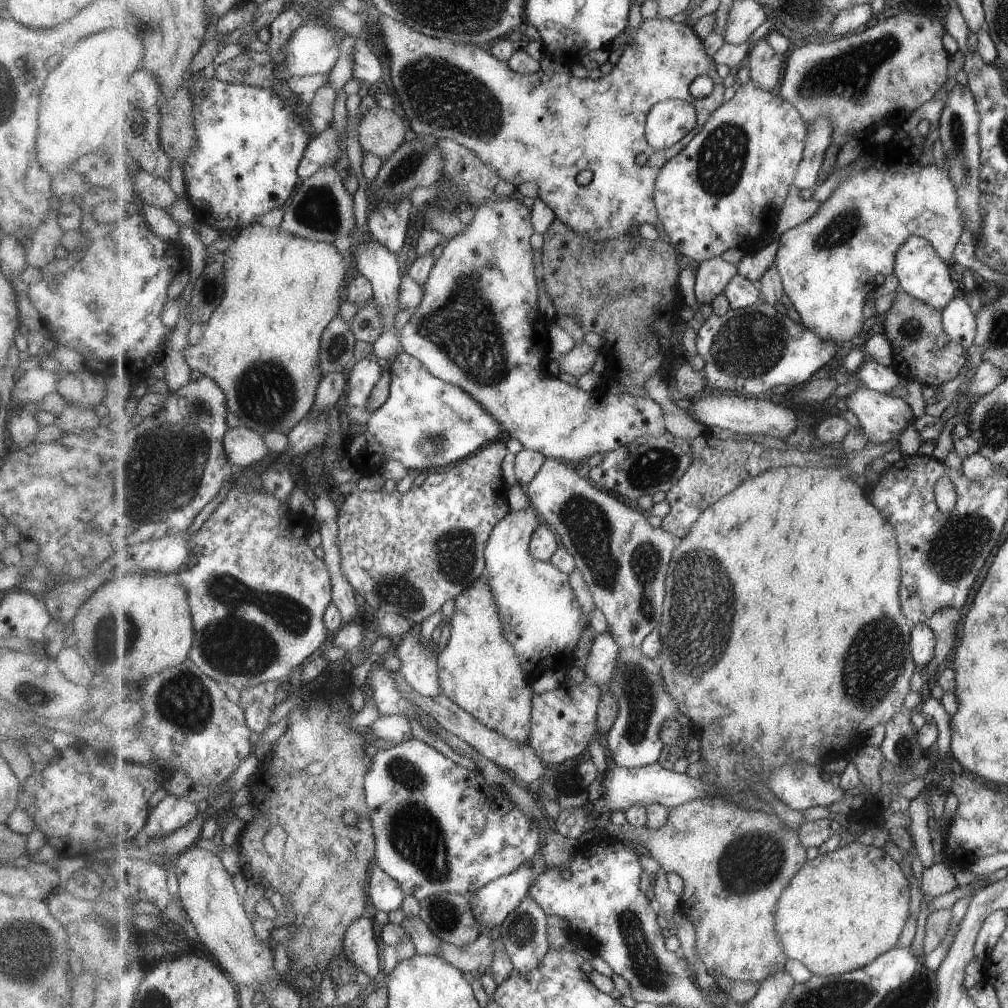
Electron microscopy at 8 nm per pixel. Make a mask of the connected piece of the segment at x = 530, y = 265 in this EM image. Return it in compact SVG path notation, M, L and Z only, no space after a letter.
M511 197L495 198L481 203L476 212L476 217L468 226L468 231L450 239L444 246L440 257L436 260L427 284L424 286L425 294L422 303L414 310L407 326L401 330L402 350L421 360L428 367L429 372L436 375L437 378L453 383L473 395L475 400L478 400L488 410L488 413L499 421L508 438L515 438L523 448L540 452L547 459L560 459L578 467L585 460L591 458L593 454L597 454L597 452L608 453L630 442L635 442L635 439L658 437L665 434L668 430L662 406L657 404L655 400L649 399L648 396L638 397L629 393L614 396L609 394L605 388L599 386L590 392L584 392L581 388L577 388L576 385L571 386L571 384L565 383L563 380L543 373L542 368L537 366L537 354L547 354L547 344L551 344L551 338L549 338L547 316L539 308L539 288L537 288L535 262L533 262L535 254L533 254L534 248L531 242L531 237L534 234L533 224L531 224L531 209L522 204L521 199L518 200Z

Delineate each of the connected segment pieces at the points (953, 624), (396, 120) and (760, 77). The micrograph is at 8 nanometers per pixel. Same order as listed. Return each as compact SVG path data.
M944 608L937 611L926 623L937 639L934 662L940 667L946 666L959 644L961 612L956 608Z
M375 105L364 111L360 121L361 148L389 160L407 138L407 124L392 109Z
M761 38L750 48L747 65L751 69L752 79L764 89L773 90L781 82L785 56L777 54L771 43Z

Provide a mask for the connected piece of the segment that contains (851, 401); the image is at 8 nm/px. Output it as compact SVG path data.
M869 387L857 388L846 398L848 414L857 422L864 431L868 440L875 444L885 444L891 440L899 440L906 428L915 422L915 414L907 400L899 397L880 393Z

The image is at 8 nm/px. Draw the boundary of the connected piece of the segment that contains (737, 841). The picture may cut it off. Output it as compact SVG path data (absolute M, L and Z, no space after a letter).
M707 795L704 797L697 797L695 800L680 804L669 809L669 816L665 825L652 829L649 826L633 828L632 842L639 843L653 859L655 859L666 873L677 873L684 880L684 893L681 895L681 910L683 914L688 916L688 919L693 922L696 928L697 948L702 956L702 962L705 964L708 974L711 974L718 982L729 979L730 981L753 981L761 982L765 978L769 978L783 970L787 960L788 954L784 949L784 944L781 942L780 936L776 929L776 912L781 894L791 884L793 877L803 868L807 862L807 850L804 844L800 841L800 836L797 830L787 830L785 824L771 812L763 812L763 810L744 809L730 802L723 802L717 797Z

